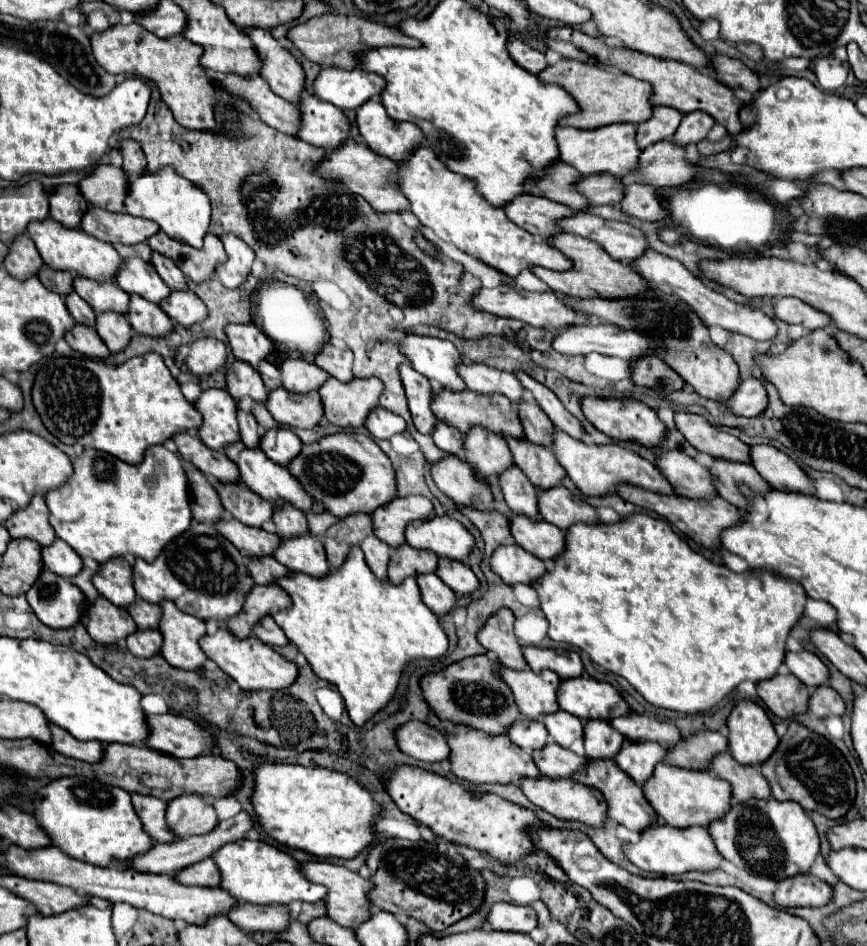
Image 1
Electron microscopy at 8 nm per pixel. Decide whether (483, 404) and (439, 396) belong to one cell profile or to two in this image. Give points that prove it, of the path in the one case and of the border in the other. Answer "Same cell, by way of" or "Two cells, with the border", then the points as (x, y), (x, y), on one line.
Same cell, by way of (451, 407)

